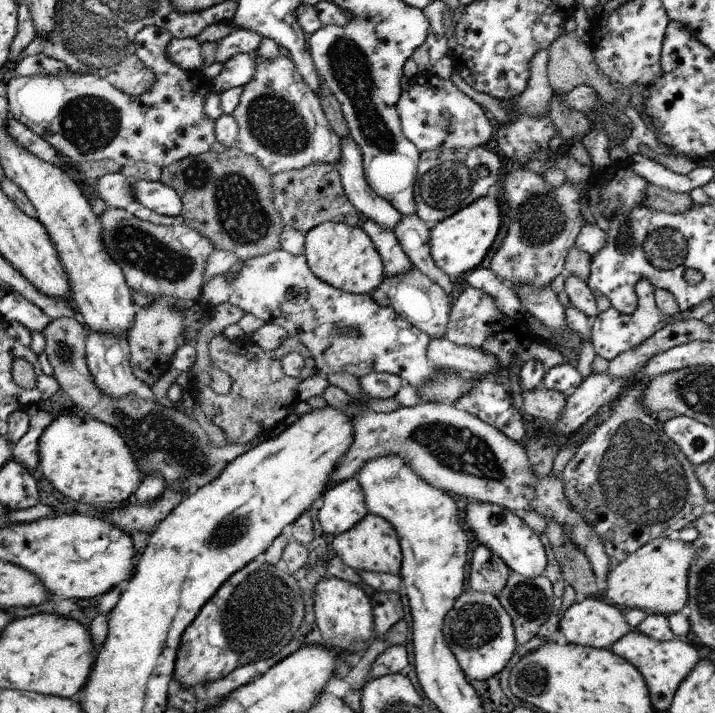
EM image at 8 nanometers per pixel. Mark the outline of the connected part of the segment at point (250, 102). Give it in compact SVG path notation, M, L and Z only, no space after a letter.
M284 51L274 61L264 61L254 52L256 72L252 80L243 86L238 106L233 115L239 126L239 135L234 146L245 155L250 155L264 167L269 174L304 168L314 162L337 165L341 157L341 138L332 130L324 114L319 95L303 81L295 64Z

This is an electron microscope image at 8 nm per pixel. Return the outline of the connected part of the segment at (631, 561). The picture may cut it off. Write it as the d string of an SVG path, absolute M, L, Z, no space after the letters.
M660 537L646 543L628 555L626 560L612 566L603 585L611 604L641 608L648 613L667 615L686 611L688 602L688 571L697 560L692 543Z

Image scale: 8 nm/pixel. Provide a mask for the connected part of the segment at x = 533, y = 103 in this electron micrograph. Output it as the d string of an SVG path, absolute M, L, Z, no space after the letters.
M548 48L538 50L530 60L530 78L527 87L514 99L514 105L520 113L530 117L544 116L549 112L549 104L554 90L547 76Z

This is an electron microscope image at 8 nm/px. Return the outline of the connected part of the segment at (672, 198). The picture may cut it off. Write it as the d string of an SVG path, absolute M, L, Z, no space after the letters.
M652 183L646 185L643 205L652 210L676 214L686 212L693 204L687 193L677 193Z

